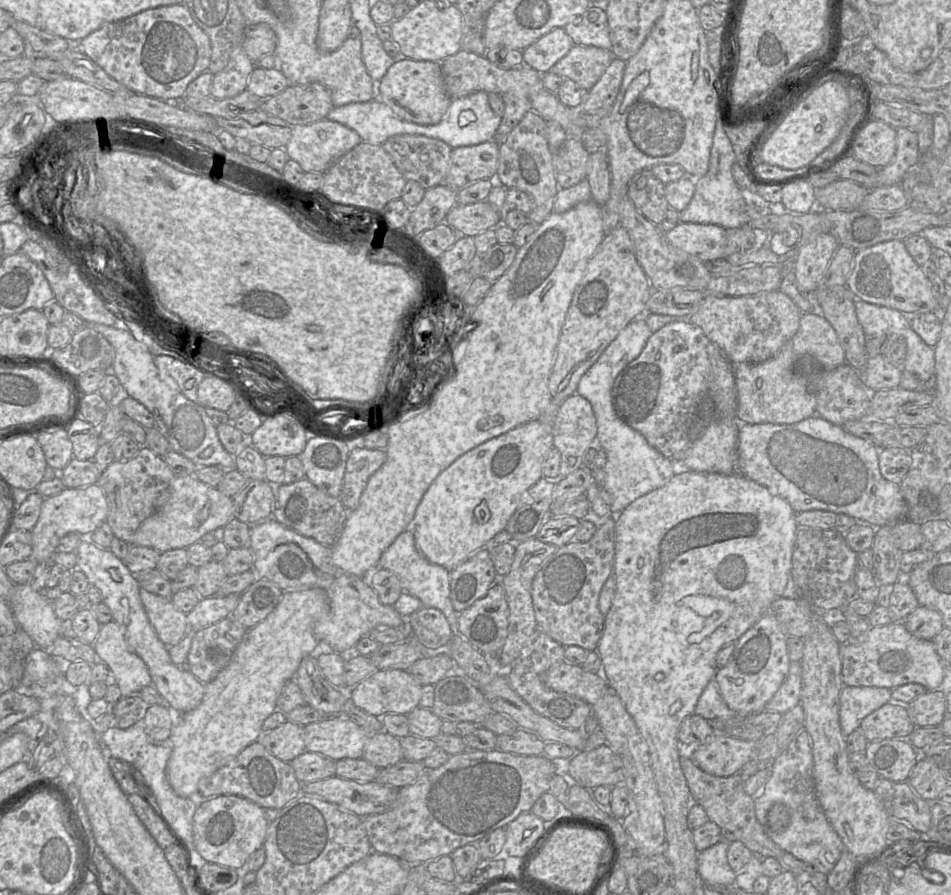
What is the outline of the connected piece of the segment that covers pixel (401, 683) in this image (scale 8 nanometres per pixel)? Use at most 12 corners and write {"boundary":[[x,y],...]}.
{"boundary":[[377,670],[347,692],[381,718],[407,715],[422,685],[407,671]]}

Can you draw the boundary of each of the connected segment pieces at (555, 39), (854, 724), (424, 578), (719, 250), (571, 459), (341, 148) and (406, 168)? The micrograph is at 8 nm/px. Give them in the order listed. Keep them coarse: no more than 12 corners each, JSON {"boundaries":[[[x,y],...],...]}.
{"boundaries":[[[555,28],[522,50],[523,64],[550,71],[574,46]],[[843,686],[845,737],[891,700],[891,689]],[[404,531],[382,553],[378,568],[402,590],[440,610],[462,636],[450,599],[450,571],[429,562]],[[679,222],[665,237],[704,262],[725,258],[726,229]],[[574,393],[552,422],[560,477],[595,443],[591,403]],[[325,118],[294,125],[284,149],[304,172],[325,172],[361,142]],[[422,135],[383,149],[408,180],[430,189],[446,177],[453,148]]]}

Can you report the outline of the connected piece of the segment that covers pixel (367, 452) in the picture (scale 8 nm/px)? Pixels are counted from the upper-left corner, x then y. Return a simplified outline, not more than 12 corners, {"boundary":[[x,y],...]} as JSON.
{"boundary":[[352,448],[340,500],[355,510],[385,450]]}

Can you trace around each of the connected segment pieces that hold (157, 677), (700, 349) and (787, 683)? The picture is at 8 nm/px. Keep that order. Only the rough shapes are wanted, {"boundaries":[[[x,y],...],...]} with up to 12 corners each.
{"boundaries":[[[88,537],[76,567],[100,590],[128,650],[173,709],[196,709],[205,684],[172,662],[124,562]],[[689,319],[616,377],[618,416],[671,460],[736,419],[735,366]],[[802,666],[788,674],[764,710],[784,714],[800,703]]]}

